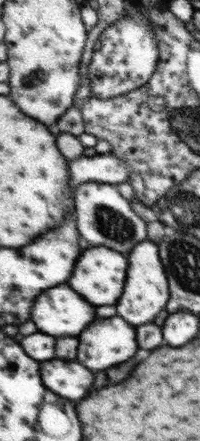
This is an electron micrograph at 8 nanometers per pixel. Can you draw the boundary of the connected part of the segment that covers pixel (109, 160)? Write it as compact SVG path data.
M100 152L92 157L76 158L69 162L69 186L75 192L84 182L119 184L126 182L130 167L110 152Z

